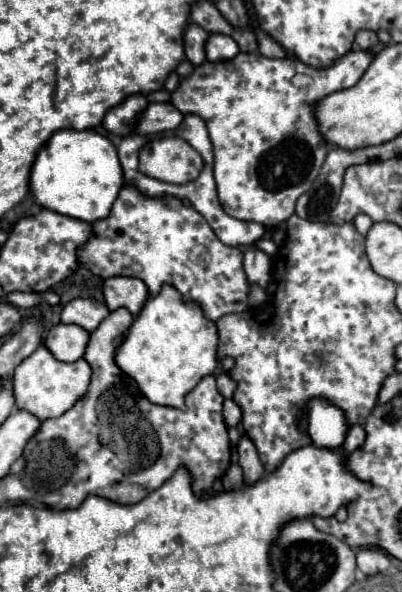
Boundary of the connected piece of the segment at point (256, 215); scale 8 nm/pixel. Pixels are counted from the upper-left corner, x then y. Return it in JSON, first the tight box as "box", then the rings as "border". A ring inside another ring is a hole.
{"box":[171,50,373,228],"border":[[[357,50],[347,52],[331,66],[313,68],[297,58],[271,60],[259,52],[239,52],[227,62],[205,62],[195,66],[193,74],[181,80],[179,88],[171,94],[171,104],[183,114],[197,114],[211,130],[215,150],[215,182],[221,206],[225,206],[227,214],[239,220],[265,224],[267,228],[277,228],[295,212],[297,198],[311,188],[329,150],[329,144],[319,132],[313,106],[331,92],[355,86],[369,68],[371,60],[373,56],[369,52]]]}

